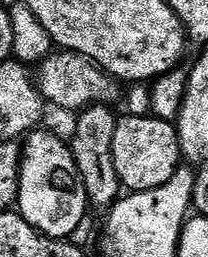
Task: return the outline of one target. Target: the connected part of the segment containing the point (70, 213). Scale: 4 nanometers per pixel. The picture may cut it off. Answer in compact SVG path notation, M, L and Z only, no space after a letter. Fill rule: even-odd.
M34 130L23 143L17 209L21 217L41 234L66 240L87 217L86 189L75 167L70 144L43 130Z

